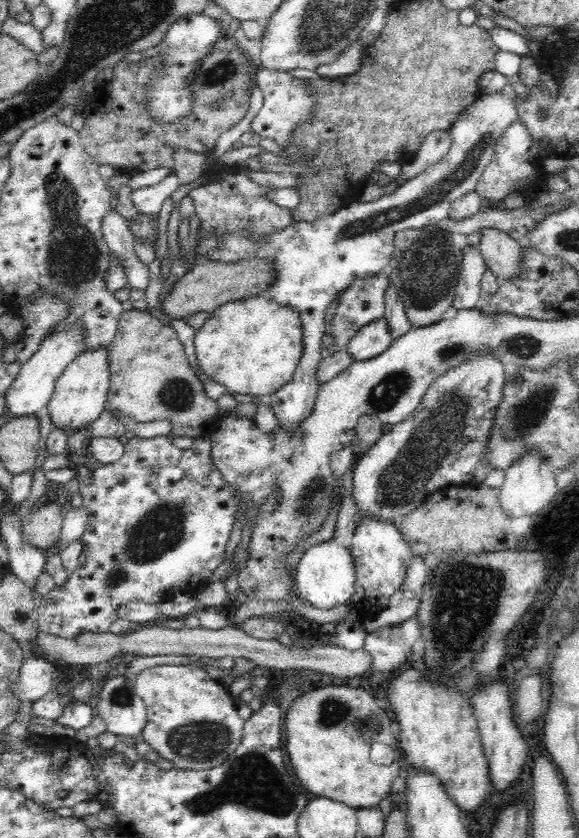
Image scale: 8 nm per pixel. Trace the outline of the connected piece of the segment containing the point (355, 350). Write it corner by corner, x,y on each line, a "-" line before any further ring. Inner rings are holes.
382,316
362,326
345,346
354,361
368,361
382,354
392,344
388,321

